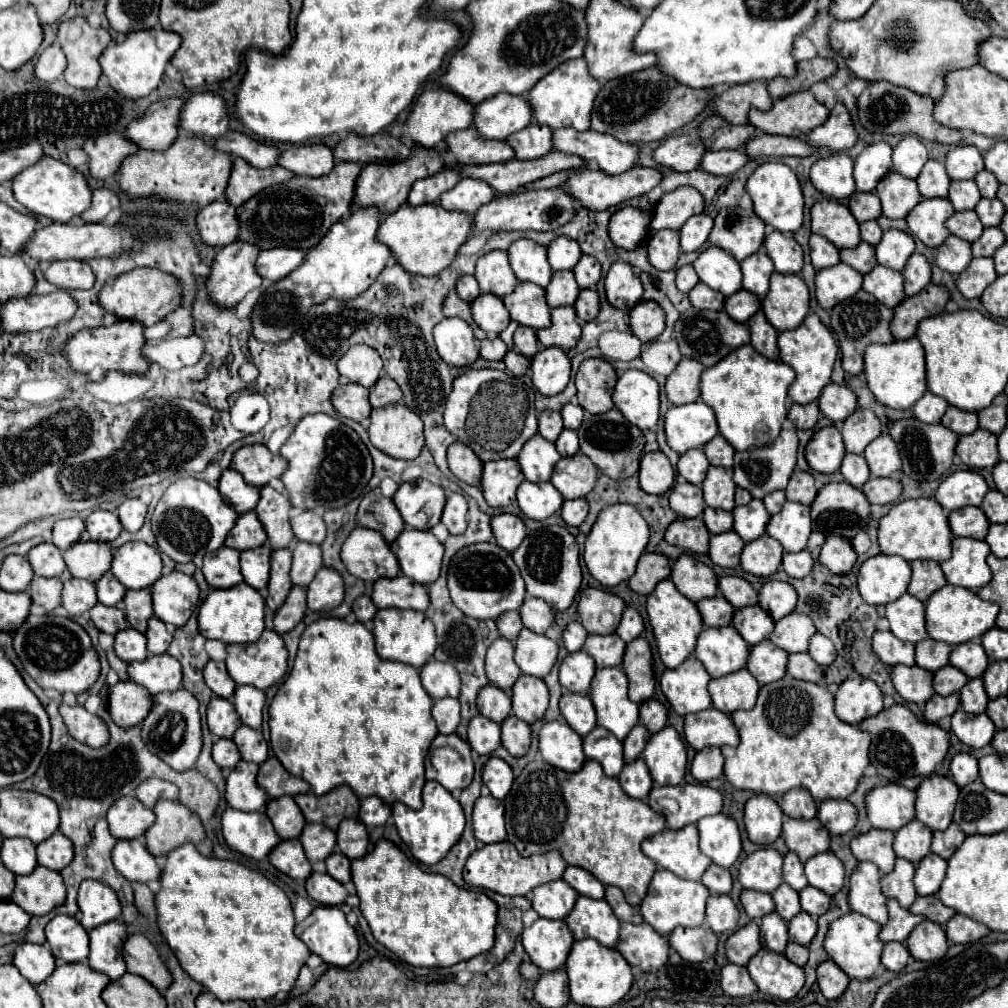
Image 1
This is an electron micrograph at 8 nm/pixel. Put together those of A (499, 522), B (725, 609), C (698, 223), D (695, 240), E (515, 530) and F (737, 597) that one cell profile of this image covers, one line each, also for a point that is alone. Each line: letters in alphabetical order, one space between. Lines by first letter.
A E
B
C D
F

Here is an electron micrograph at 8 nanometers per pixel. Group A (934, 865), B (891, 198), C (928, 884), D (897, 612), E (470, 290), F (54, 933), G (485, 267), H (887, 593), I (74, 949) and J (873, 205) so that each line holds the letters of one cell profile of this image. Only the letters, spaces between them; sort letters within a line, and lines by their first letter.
A C
B
D
E
F I
G
H
J

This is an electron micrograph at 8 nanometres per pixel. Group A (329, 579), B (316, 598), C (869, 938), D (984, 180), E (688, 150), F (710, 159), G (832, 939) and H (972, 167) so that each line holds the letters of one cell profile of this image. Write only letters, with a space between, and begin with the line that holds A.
A B
C G
D
E
F
H

